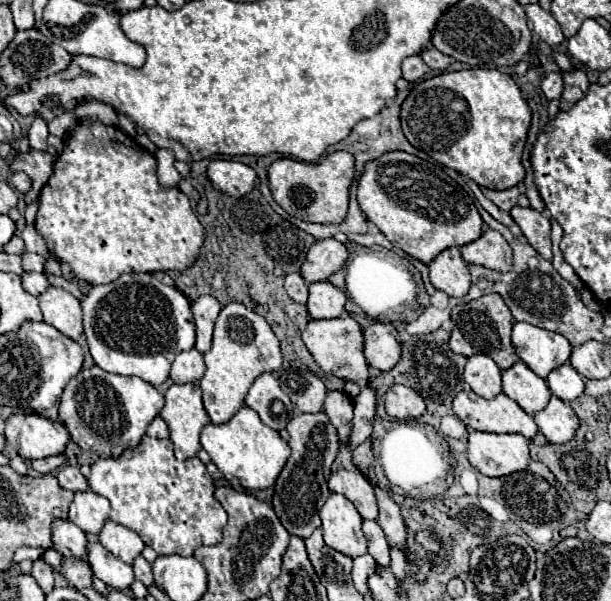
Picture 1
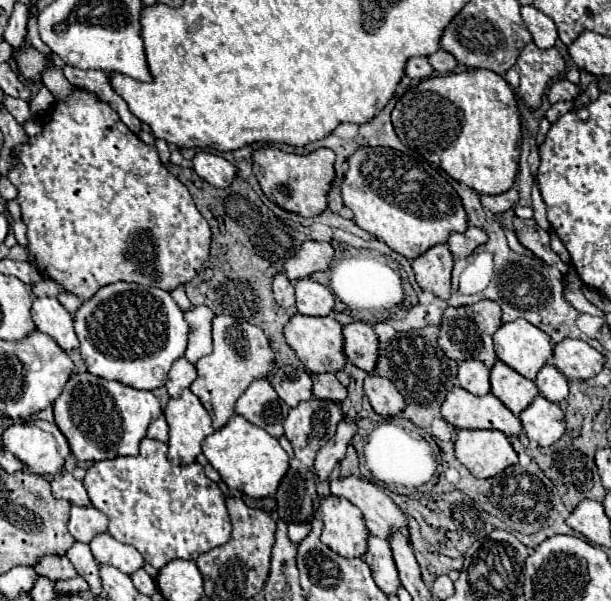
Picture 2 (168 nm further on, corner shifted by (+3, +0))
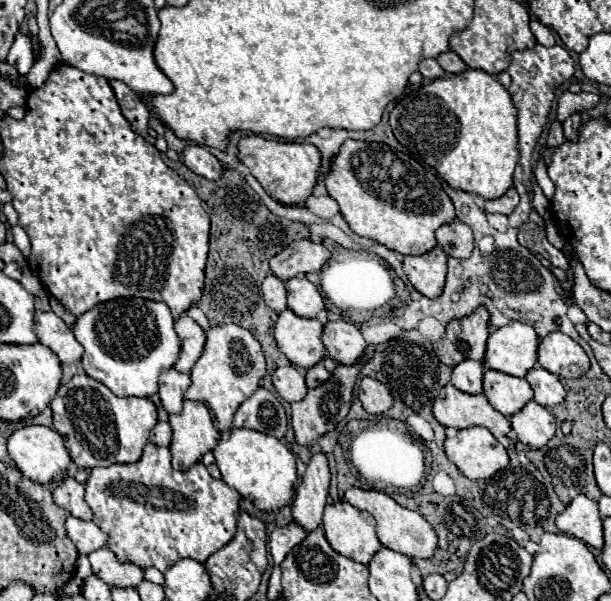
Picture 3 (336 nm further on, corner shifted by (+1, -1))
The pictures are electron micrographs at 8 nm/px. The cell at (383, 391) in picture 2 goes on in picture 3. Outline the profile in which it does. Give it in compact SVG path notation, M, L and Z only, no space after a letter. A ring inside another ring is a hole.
M362 378L358 400L362 402L368 414L376 414L376 416L384 414L392 404L392 396L388 388L384 384L378 384L378 380L374 378Z

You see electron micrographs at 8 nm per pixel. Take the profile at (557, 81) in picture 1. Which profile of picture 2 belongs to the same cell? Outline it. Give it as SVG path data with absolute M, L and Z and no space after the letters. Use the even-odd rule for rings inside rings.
M562 79L562 81L552 83L552 87L548 91L548 101L554 105L554 103L564 101L564 99L576 99L578 95L580 95L580 87L578 85L572 85L566 79Z

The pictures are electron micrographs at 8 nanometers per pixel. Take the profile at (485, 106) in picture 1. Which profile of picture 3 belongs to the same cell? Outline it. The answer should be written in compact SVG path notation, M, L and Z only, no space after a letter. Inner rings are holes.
M468 68L450 78L436 78L430 84L422 84L418 90L408 92L400 102L396 102L390 112L390 126L396 140L414 156L420 156L426 164L436 168L450 188L478 194L484 200L494 200L512 186L512 174L518 164L516 108L508 90L488 72Z

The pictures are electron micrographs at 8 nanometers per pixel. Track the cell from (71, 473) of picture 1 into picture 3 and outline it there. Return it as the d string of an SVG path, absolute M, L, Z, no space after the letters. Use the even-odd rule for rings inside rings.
M64 478L62 484L54 488L54 502L56 506L68 510L74 518L92 520L92 510L84 500L84 486L74 478Z

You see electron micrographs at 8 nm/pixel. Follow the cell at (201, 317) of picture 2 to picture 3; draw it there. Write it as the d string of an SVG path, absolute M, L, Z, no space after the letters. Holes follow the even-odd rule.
M182 316L176 322L174 330L176 330L176 334L180 338L180 344L182 344L182 350L180 350L180 356L178 356L176 364L174 364L174 368L178 372L188 374L190 368L194 366L194 362L198 360L198 356L202 354L206 336L204 336L204 330L190 316Z

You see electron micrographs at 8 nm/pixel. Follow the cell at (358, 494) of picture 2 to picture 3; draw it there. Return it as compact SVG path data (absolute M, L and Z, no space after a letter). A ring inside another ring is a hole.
M350 488L346 490L344 494L344 500L350 502L352 506L360 508L360 510L366 510L374 516L376 520L376 534L378 534L378 540L394 550L394 552L400 552L404 556L410 556L410 558L432 558L438 550L438 536L434 532L434 528L428 524L428 520L414 512L414 510L408 510L404 506L400 506L398 502L394 502L388 494L384 492L378 492L378 490L362 490L362 488Z

